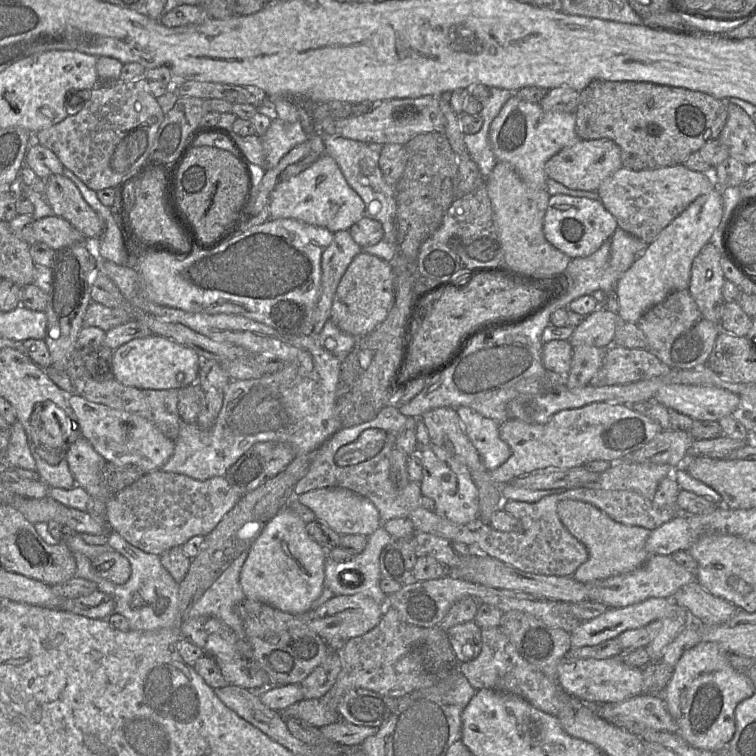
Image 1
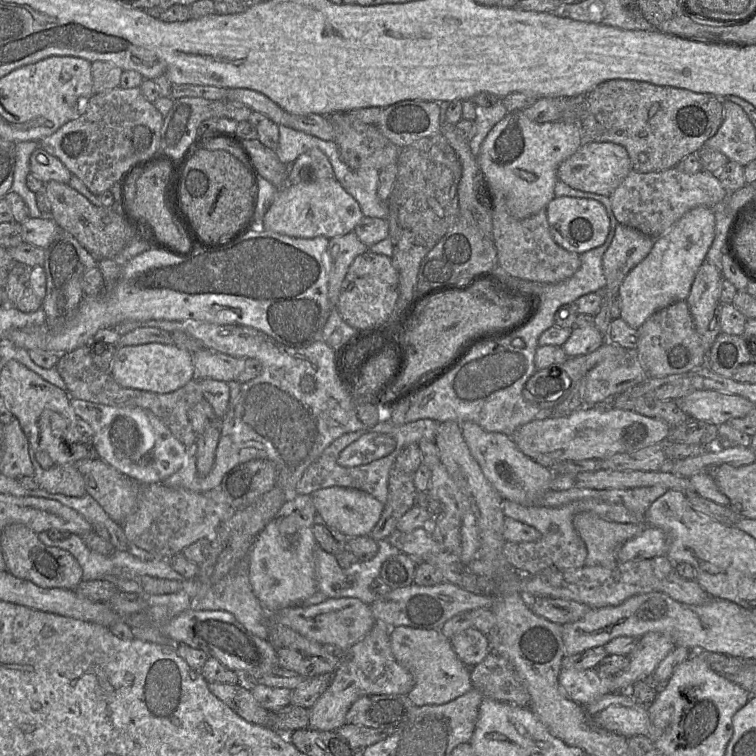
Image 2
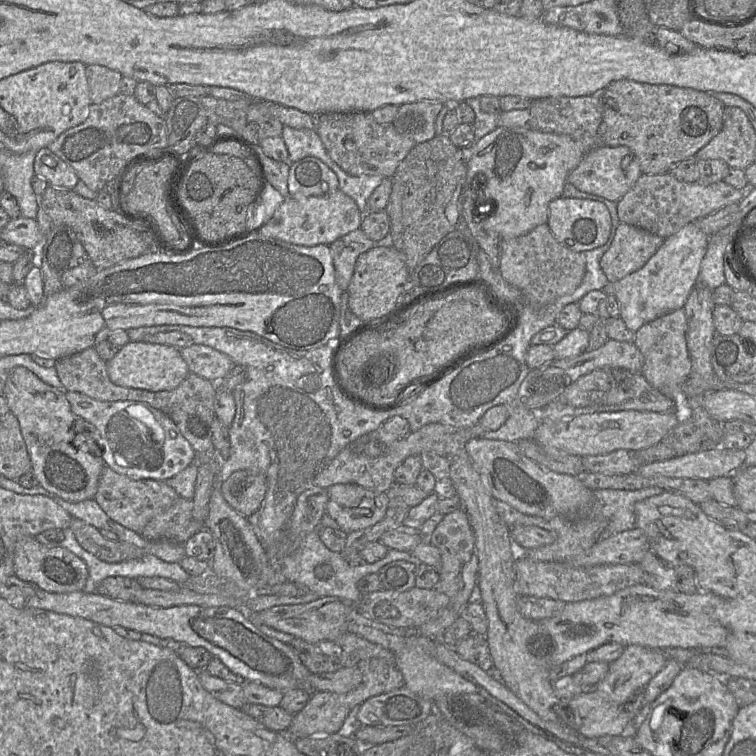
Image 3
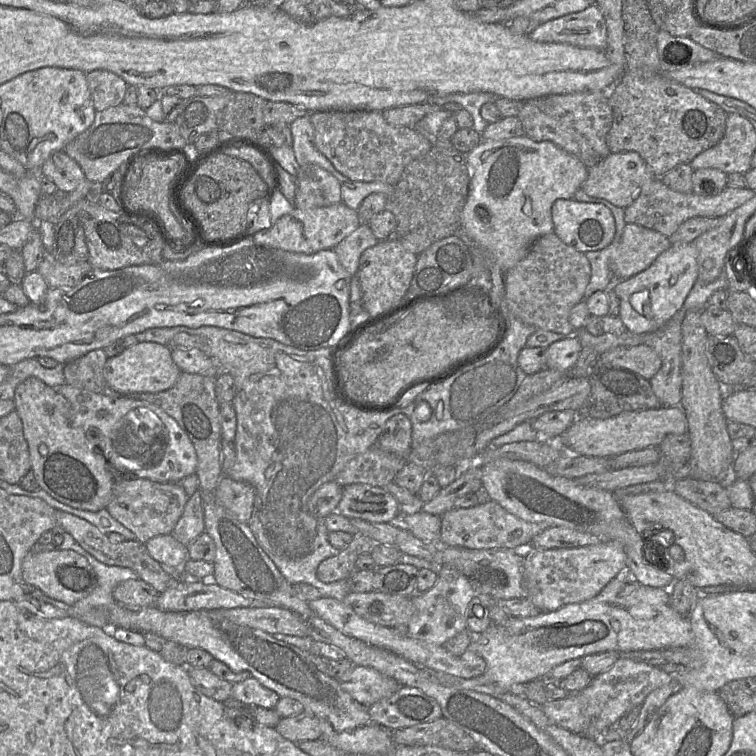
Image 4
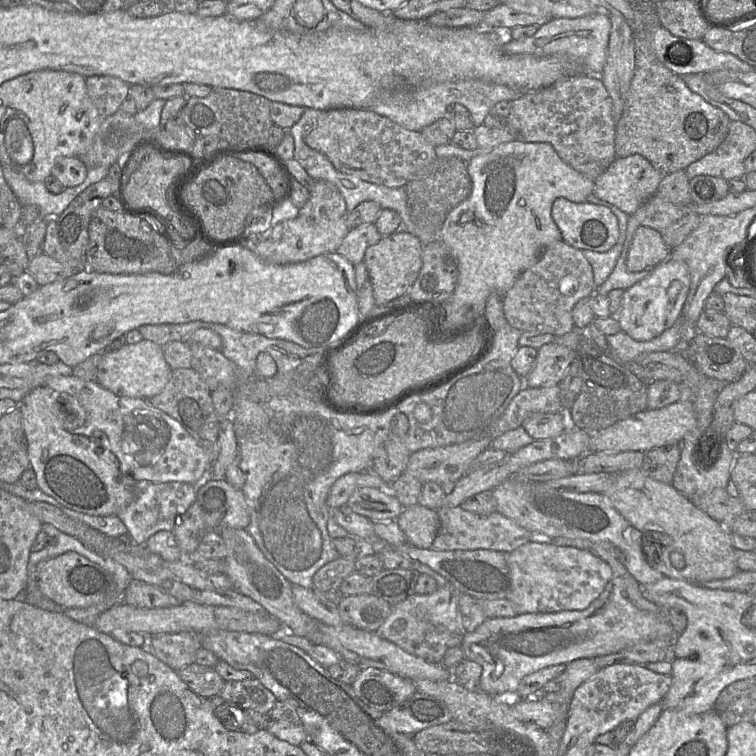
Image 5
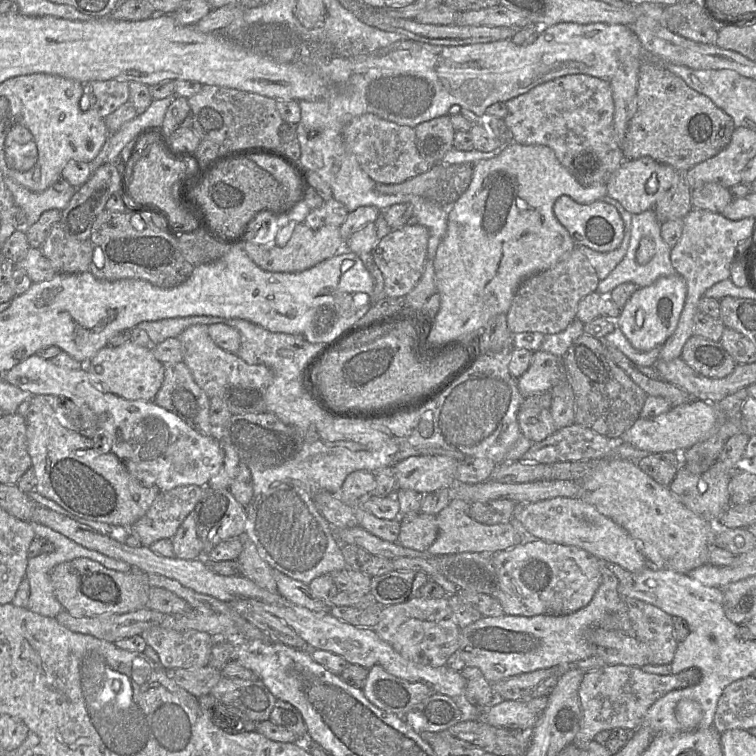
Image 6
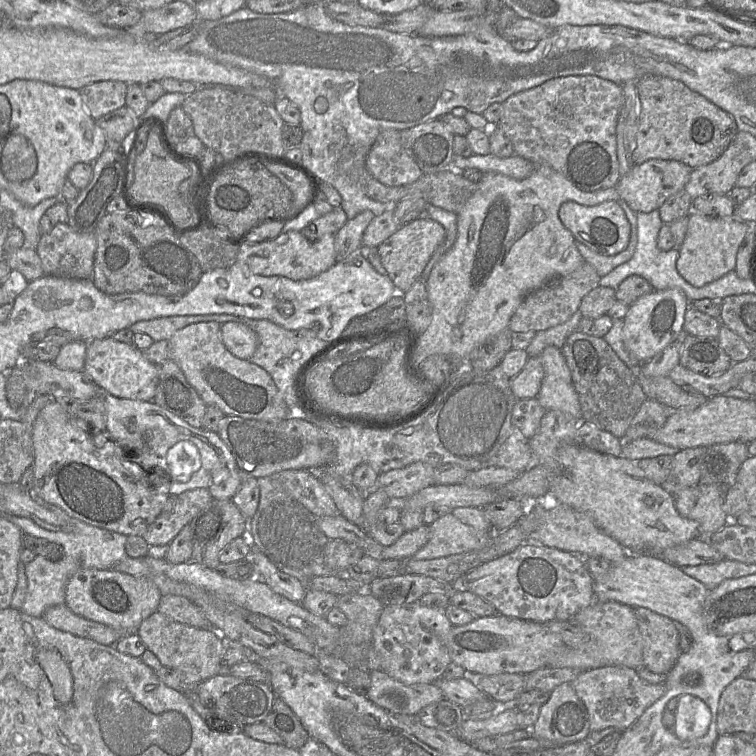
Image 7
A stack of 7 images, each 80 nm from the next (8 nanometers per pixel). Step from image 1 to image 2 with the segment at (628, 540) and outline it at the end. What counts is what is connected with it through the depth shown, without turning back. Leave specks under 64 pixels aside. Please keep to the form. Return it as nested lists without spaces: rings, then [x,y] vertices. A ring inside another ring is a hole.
[[[593,512],[576,514],[573,526],[587,548],[586,566],[620,563],[616,561],[618,548],[644,529],[642,524],[607,521]]]

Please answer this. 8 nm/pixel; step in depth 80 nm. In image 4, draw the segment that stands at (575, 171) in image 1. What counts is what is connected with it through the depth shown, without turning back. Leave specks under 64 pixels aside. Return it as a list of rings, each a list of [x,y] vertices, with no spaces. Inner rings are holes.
[[[634,151],[610,153],[596,165],[588,168],[587,178],[581,190],[591,197],[609,201],[615,206],[625,209],[639,195],[643,186],[655,177],[644,159]]]

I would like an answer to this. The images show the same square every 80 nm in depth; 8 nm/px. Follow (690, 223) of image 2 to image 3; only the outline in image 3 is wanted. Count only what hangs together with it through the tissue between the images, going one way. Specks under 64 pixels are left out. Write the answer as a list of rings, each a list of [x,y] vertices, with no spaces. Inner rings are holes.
[[[695,222],[682,227],[664,242],[639,270],[610,285],[610,293],[619,303],[620,317],[626,327],[636,332],[645,323],[673,310],[684,308],[686,300],[697,283],[709,236]]]

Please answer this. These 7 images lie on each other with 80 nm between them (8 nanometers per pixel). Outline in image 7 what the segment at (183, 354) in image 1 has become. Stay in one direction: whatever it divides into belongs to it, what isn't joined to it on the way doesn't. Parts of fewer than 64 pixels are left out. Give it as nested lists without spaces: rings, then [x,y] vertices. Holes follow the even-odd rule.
[[[111,337],[89,342],[83,371],[100,388],[118,398],[152,401],[156,393],[157,365],[147,360],[132,343],[118,342]]]

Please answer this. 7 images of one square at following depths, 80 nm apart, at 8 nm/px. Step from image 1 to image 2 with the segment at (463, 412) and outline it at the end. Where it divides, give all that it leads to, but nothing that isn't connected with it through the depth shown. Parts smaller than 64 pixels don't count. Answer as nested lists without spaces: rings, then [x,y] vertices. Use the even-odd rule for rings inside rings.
[[[474,422],[461,423],[463,438],[482,472],[504,500],[521,505],[537,505],[541,496],[551,490],[555,474],[520,451],[510,436],[488,432]]]

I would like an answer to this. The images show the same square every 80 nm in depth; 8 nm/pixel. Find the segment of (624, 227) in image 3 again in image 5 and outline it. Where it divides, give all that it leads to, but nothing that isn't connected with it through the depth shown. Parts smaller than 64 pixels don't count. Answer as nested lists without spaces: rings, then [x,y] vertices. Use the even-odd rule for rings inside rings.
[[[640,225],[632,238],[627,253],[626,267],[632,272],[653,268],[670,257],[671,249],[664,242],[661,232]]]

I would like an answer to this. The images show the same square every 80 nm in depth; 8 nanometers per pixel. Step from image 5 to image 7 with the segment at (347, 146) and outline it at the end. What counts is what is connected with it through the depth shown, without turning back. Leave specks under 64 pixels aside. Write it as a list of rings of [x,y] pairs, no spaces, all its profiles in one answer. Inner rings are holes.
[[[396,129],[379,133],[368,152],[366,168],[380,183],[392,187],[412,184],[424,175],[402,146],[400,131]]]

